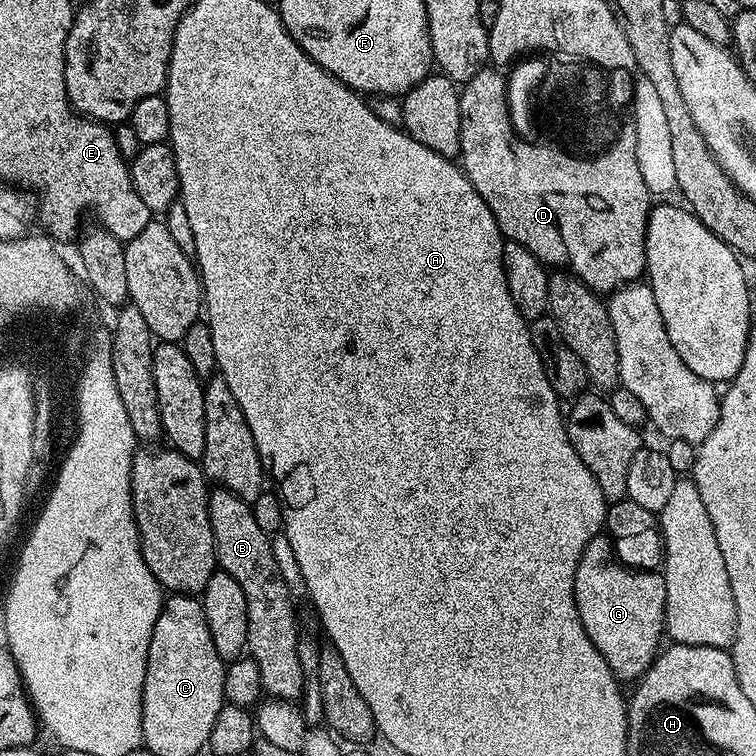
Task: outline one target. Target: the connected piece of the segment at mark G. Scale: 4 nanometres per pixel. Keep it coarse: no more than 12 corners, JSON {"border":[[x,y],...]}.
{"border":[[601,534],[574,602],[617,680],[639,681],[666,636],[666,582]]}

